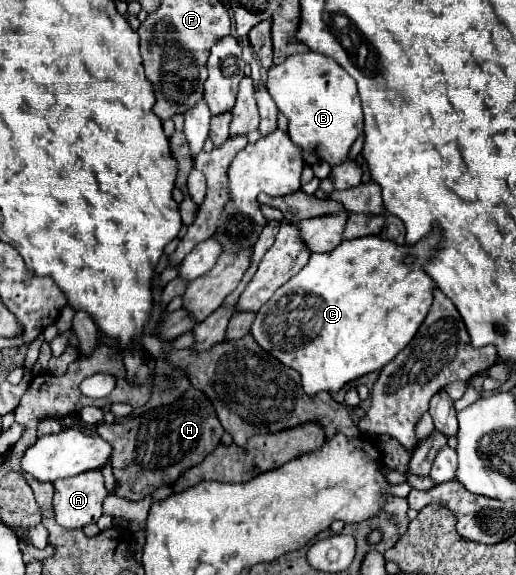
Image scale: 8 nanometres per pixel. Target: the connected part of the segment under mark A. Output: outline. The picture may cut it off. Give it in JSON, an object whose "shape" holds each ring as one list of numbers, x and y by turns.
{"shape":[[92,470,92,472,82,472,74,478,66,478,66,480,56,480,54,482,54,516,56,522,66,528,66,530,76,530,76,528,84,528,86,524,96,522,102,516,102,500,108,496,106,488,104,488,104,478,100,470]]}

